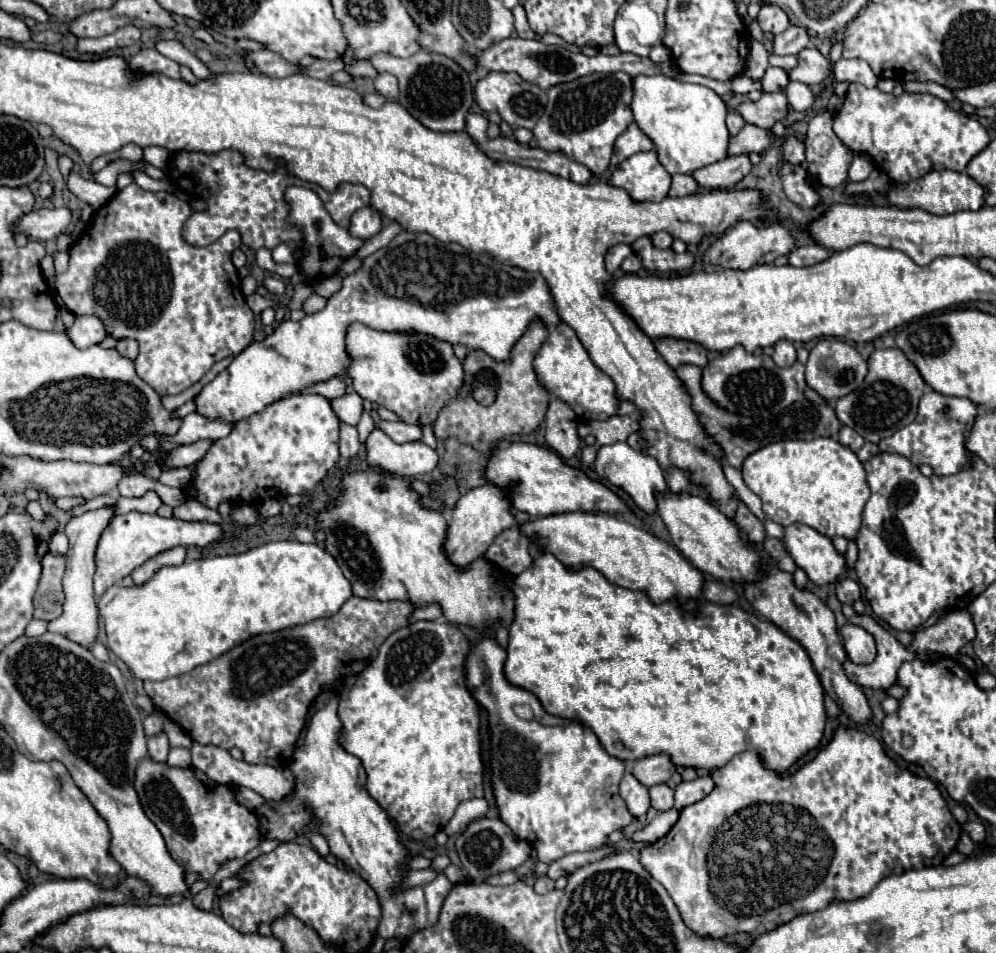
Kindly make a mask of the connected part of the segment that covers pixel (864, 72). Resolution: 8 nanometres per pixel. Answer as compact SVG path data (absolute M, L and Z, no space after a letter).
M840 59L834 65L834 81L862 83L864 87L876 87L878 79L862 59Z

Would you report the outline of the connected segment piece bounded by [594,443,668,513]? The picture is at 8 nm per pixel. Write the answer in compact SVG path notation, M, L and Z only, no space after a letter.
M612 443L612 445L604 445L598 449L596 453L596 463L594 463L596 473L602 479L608 479L612 485L620 487L622 491L626 491L632 501L644 511L644 513L656 513L658 511L658 501L656 495L664 495L668 491L666 481L664 481L664 471L660 469L658 461L652 455L646 455L644 451L636 451L632 449L628 443Z

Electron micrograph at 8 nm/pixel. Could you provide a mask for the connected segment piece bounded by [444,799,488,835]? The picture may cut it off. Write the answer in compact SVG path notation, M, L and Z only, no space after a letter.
M468 799L462 801L454 813L454 817L450 819L450 823L444 827L446 835L456 835L460 831L464 831L468 827L468 823L472 823L474 819L484 817L488 811L488 803L486 799Z

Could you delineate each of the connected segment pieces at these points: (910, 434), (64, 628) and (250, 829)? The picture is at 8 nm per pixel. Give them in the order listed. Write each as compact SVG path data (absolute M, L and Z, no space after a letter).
M926 389L926 393L920 399L920 409L916 419L906 425L904 429L896 431L892 437L880 441L880 451L898 453L910 459L916 465L930 465L936 475L954 475L956 471L968 467L966 447L964 439L968 429L974 423L974 417L978 413L978 407L970 399L962 397L946 397L932 389Z
M112 507L86 511L84 515L70 519L70 523L64 529L64 533L70 539L70 549L66 553L66 557L68 557L66 575L62 581L66 605L64 605L62 615L48 623L48 631L60 633L86 649L90 649L96 643L96 635L98 635L98 611L96 611L96 599L94 599L94 589L92 589L92 575L94 575L94 567L96 567L94 551L96 551L96 543L98 543L102 531L108 527L110 517L112 517Z
M146 757L136 769L134 787L148 819L162 833L172 859L178 861L186 873L196 873L208 881L226 859L246 857L260 845L256 815L238 805L234 791L226 785L208 787L194 767L168 767L166 763L156 763Z

